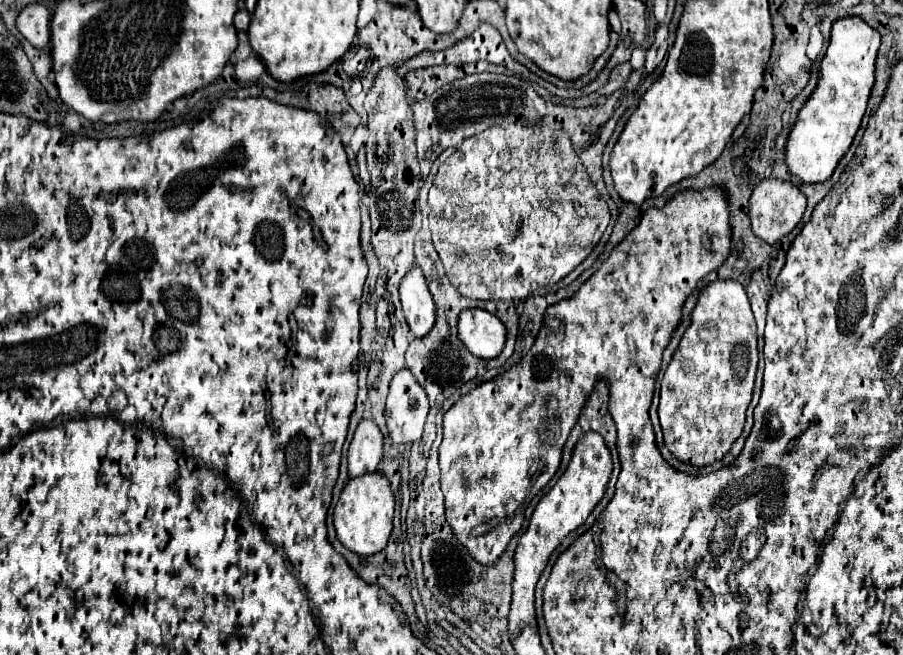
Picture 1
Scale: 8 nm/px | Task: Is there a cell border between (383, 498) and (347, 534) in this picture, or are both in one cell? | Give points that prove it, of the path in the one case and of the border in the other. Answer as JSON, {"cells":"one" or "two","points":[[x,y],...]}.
{"cells":"one","points":[[378,504]]}

